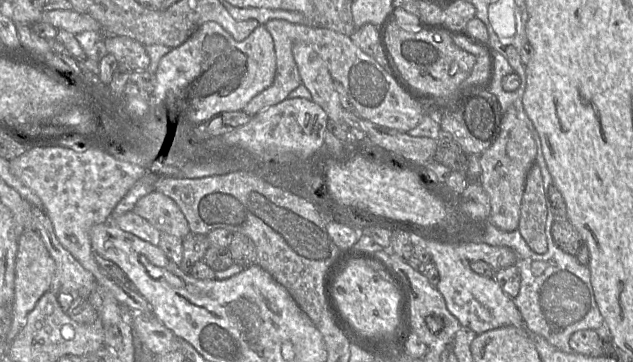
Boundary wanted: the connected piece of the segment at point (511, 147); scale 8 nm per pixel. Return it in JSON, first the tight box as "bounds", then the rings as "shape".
{"bounds":[480,106,537,231],"shape":[[[514,106],[503,115],[501,131],[496,141],[480,155],[482,186],[490,198],[491,213],[486,220],[504,231],[518,229],[520,209],[525,191],[526,177],[536,163],[537,147],[526,124],[519,119]]]}

